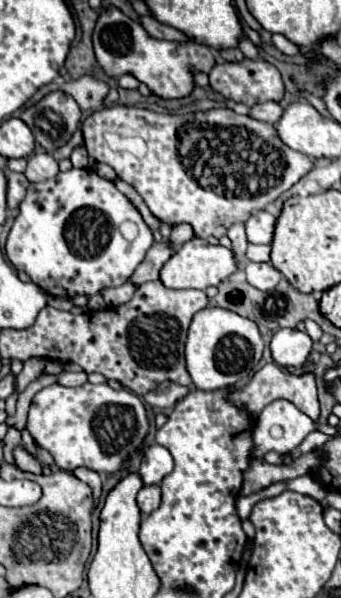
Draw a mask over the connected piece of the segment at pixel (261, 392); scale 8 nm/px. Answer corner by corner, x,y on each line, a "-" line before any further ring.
272,363
264,365
246,385
242,385
240,389
230,392
228,399
237,407
248,405
248,411
250,411
250,415
254,419
264,409
264,405
268,405
268,403
272,403
276,399
288,399
288,401
292,401
302,413
306,413
314,421
318,419
318,413
320,413
318,395
316,395
316,383
314,383
314,371
306,371
306,373
294,375
294,373
288,373
288,371
284,371
284,369
280,369
280,367
272,365

